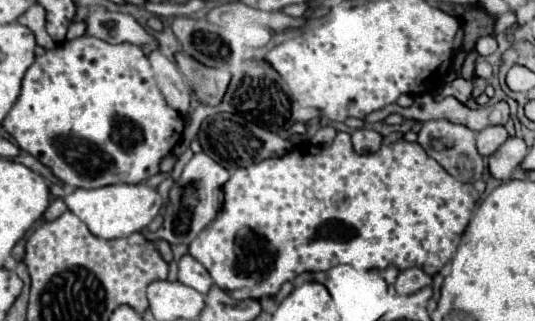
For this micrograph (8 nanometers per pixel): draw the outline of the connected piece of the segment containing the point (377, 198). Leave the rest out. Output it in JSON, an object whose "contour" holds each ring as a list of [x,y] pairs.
{"contour":[[[339,132],[337,138],[331,144],[323,145],[322,148],[311,150],[310,144],[301,141],[293,144],[293,150],[287,152],[281,158],[269,158],[263,160],[259,164],[253,164],[249,168],[237,168],[233,172],[233,176],[229,178],[229,182],[225,184],[225,206],[219,212],[219,216],[211,222],[211,226],[207,226],[191,244],[189,244],[189,254],[193,258],[197,258],[207,272],[211,274],[213,282],[217,286],[221,286],[229,296],[233,296],[235,300],[245,300],[245,298],[263,298],[263,296],[275,296],[281,290],[281,284],[287,280],[293,280],[297,274],[301,272],[317,272],[317,270],[329,270],[337,264],[349,264],[355,270],[369,270],[369,268],[379,268],[385,270],[389,264],[395,264],[399,270],[407,270],[407,268],[421,268],[425,270],[429,276],[435,276],[455,254],[461,236],[463,236],[469,218],[475,210],[479,192],[471,186],[471,184],[463,184],[459,180],[455,180],[453,176],[449,176],[433,158],[429,158],[423,148],[417,142],[405,142],[405,140],[397,140],[389,146],[381,146],[381,150],[373,152],[373,154],[355,154],[351,148],[351,138],[345,132]]]}

